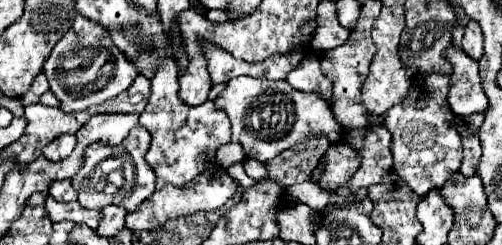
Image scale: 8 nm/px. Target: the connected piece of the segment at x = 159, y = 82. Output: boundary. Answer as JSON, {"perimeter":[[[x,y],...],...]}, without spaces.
{"perimeter":[[[169,58],[159,60],[161,66],[151,80],[151,98],[145,112],[139,116],[139,124],[149,130],[151,134],[151,148],[147,152],[147,162],[157,174],[157,190],[165,184],[185,186],[197,174],[209,168],[219,166],[215,152],[219,146],[231,140],[231,124],[225,112],[217,110],[211,100],[205,100],[201,106],[187,106],[177,96],[179,82],[177,82],[177,64]]]}

